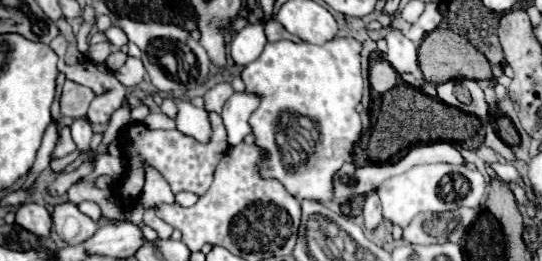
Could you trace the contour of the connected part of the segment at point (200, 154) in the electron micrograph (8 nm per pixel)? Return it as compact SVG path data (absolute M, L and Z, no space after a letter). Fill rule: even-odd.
M208 112L208 117L213 133L206 144L197 142L195 138L179 132L177 128L173 128L173 130L151 130L145 124L139 124L139 122L127 124L119 132L119 140L123 140L129 146L129 152L125 152L127 170L113 184L113 194L117 194L117 198L121 200L123 206L133 204L141 196L143 184L145 184L145 166L155 168L169 182L173 194L177 194L181 190L187 190L187 192L193 192L193 194L201 196L209 190L209 186L213 182L213 170L215 170L217 162L225 156L229 146L227 144L227 132L221 116L215 112Z

